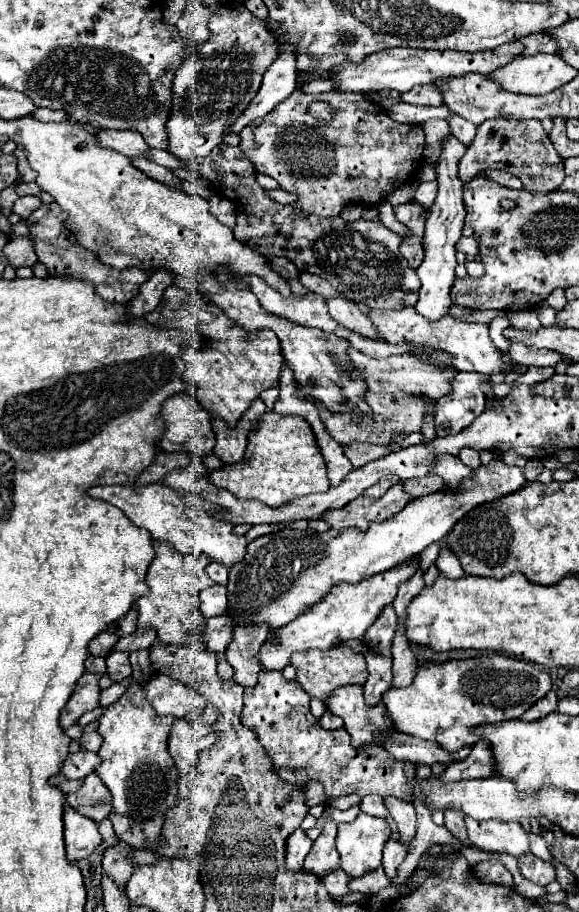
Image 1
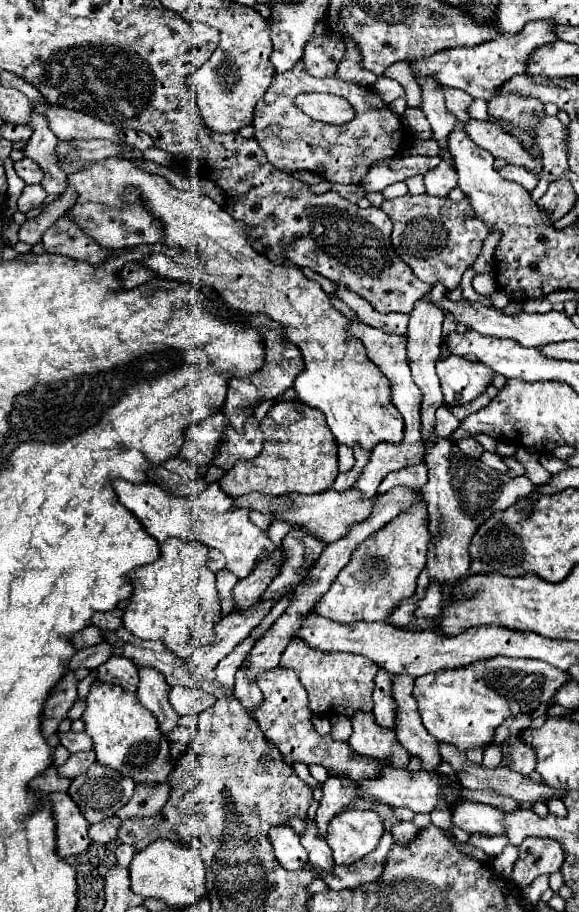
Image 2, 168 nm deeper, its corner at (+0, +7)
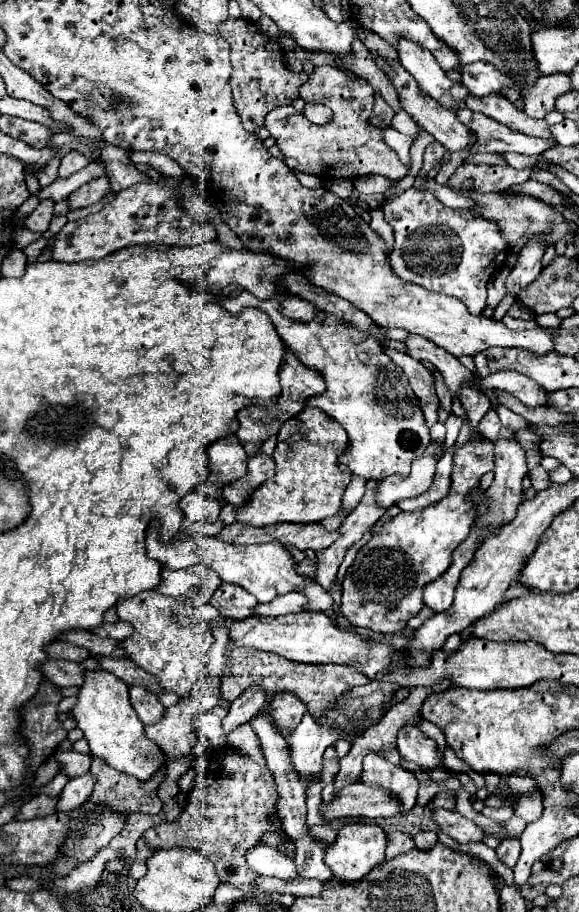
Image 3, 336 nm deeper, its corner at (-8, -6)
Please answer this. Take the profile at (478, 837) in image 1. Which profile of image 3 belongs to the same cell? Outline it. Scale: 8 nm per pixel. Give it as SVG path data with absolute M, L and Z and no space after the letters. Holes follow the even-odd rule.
M437 808L433 812L433 820L439 826L439 832L445 832L447 836L451 836L453 840L467 844L467 842L481 842L483 840L483 830L477 828L471 820L463 818L457 812L445 810L445 808Z

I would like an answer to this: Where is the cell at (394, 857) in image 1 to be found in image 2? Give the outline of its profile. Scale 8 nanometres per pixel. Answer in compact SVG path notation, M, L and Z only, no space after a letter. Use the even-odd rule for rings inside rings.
M401 821L401 823L397 823L397 825L391 827L393 841L395 841L395 843L401 843L401 845L405 845L407 841L411 841L417 833L419 833L419 829L417 829L411 821L407 821L407 823Z

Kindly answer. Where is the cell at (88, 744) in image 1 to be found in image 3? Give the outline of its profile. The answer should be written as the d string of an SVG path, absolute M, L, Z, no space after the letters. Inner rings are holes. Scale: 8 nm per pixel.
M57 750L55 760L59 764L59 772L65 774L67 778L77 778L89 772L91 766L91 756L79 754L73 750Z

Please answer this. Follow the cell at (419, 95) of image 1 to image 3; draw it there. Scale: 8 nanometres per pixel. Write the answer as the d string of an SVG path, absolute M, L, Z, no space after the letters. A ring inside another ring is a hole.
M469 108L459 110L459 122L477 134L477 142L471 146L471 154L477 152L519 152L519 154L543 154L549 148L555 148L555 140L545 140L537 136L527 136L515 132L497 120L473 112Z

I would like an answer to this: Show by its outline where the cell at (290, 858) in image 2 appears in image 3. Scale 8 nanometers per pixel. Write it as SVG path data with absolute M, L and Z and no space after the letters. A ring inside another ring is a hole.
M265 844L253 846L251 850L247 850L245 860L247 860L247 866L259 876L275 876L281 880L291 880L297 876L293 860L281 854L273 846L265 846Z

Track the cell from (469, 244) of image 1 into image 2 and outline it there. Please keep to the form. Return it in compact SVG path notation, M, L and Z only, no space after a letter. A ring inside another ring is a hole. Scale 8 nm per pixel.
M427 193L423 195L403 195L389 199L381 205L381 209L389 215L393 221L393 233L391 233L391 243L399 257L413 269L413 273L425 281L425 283L435 283L443 281L447 289L455 289L461 281L461 275L477 255L481 253L483 241L489 235L489 229L475 217L469 199L463 199L459 203L451 201L449 197L431 197ZM459 211L465 211L461 217L463 225L453 225L457 221Z

